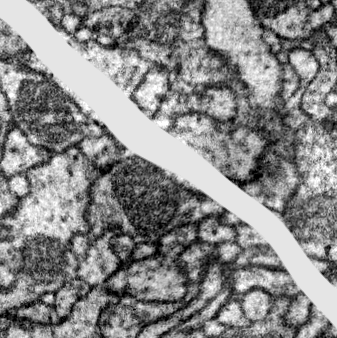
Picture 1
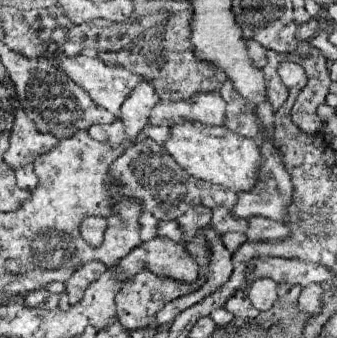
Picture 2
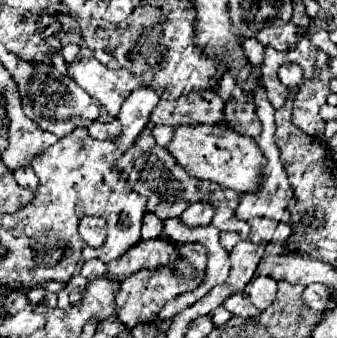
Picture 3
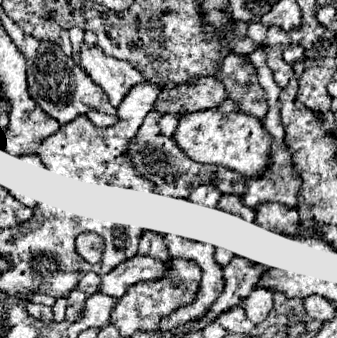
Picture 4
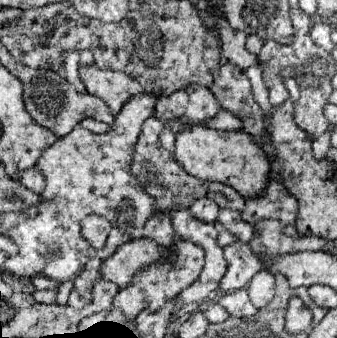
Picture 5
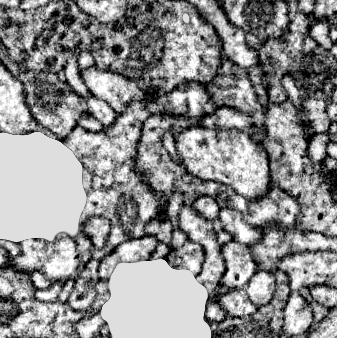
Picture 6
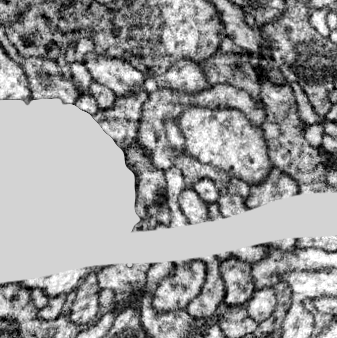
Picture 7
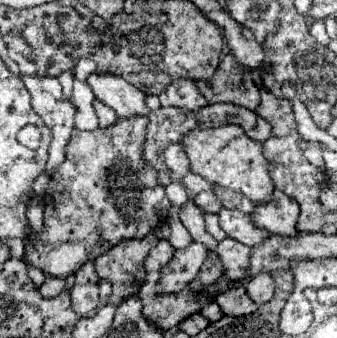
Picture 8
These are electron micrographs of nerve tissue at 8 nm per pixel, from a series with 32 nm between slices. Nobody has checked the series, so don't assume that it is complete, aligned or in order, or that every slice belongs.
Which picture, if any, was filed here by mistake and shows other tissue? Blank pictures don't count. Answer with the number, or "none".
none

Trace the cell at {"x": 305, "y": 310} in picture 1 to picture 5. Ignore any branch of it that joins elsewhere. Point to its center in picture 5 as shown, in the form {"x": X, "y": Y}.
{"x": 325, "y": 297}

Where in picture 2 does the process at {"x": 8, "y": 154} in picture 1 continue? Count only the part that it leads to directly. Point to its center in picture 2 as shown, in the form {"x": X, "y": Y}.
{"x": 27, "y": 143}

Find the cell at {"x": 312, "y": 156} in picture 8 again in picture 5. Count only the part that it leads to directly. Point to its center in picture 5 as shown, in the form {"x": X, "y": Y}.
{"x": 320, "y": 145}

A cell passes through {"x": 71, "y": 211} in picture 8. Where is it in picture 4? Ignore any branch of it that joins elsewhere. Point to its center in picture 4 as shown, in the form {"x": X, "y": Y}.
{"x": 86, "y": 163}

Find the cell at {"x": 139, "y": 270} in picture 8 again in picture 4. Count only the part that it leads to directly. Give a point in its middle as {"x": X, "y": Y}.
{"x": 126, "y": 275}

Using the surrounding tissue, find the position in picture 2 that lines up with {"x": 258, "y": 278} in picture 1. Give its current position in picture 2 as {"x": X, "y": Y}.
{"x": 266, "y": 269}

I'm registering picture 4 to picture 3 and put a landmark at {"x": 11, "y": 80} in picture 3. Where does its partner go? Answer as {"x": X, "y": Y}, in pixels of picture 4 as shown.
{"x": 17, "y": 55}

